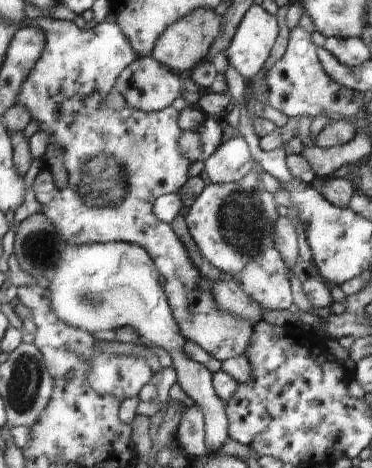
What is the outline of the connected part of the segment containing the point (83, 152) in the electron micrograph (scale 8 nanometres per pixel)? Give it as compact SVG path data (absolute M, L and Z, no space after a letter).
M35 17L31 26L44 31L46 48L33 72L23 82L17 96L17 106L25 106L29 110L31 118L39 123L39 130L49 135L48 144L62 149L63 164L68 173L67 186L57 188L48 166L39 172L32 188L41 205L40 213L46 214L54 223L57 234L73 246L117 241L143 247L165 278L170 308L186 340L198 344L207 354L220 361L244 355L253 338L254 323L223 310L217 301L213 302L207 279L191 262L183 243L171 230L171 225L163 224L153 210L154 202L159 197L178 193L190 178L190 159L179 148L183 131L178 123L181 115L173 106L157 112L147 112L128 105L120 110L109 110L103 106L103 98L111 92L115 80L138 57L130 39L115 21L103 21L91 29L79 29L73 21Z

